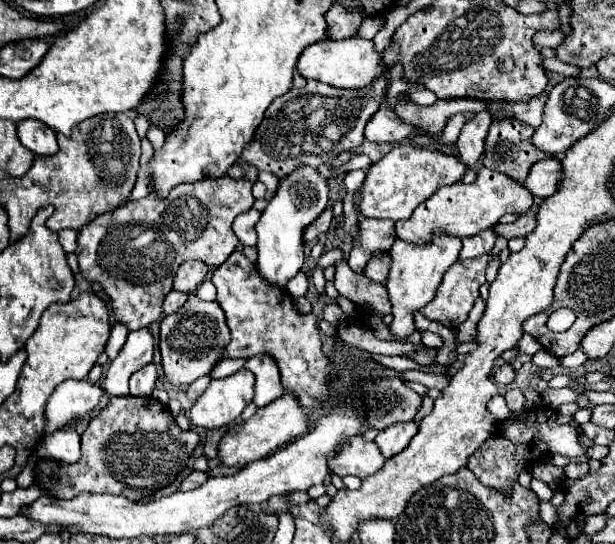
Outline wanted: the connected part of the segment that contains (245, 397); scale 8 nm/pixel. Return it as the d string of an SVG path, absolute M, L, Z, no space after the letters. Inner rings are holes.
M246 368L232 376L212 380L206 392L194 402L190 420L200 428L220 428L234 424L244 406L254 398L254 376Z

